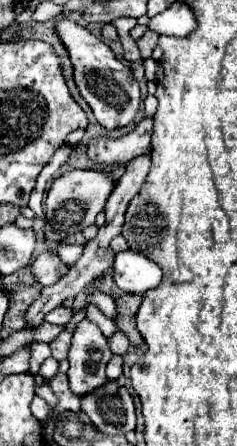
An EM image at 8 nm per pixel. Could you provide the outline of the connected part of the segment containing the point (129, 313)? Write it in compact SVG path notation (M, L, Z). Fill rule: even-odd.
M122 295L116 299L116 327L128 337L128 341L134 347L144 345L144 339L138 333L136 323L134 323L140 303L142 303L142 295Z

